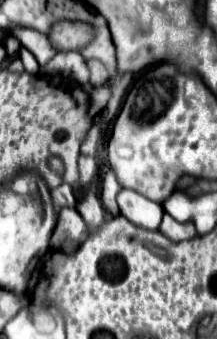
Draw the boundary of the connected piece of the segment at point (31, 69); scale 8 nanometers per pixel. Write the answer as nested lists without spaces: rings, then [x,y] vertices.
[[[20,47],[20,59],[22,59],[25,71],[30,74],[37,74],[39,72],[39,64],[37,63],[35,57],[24,47]]]

